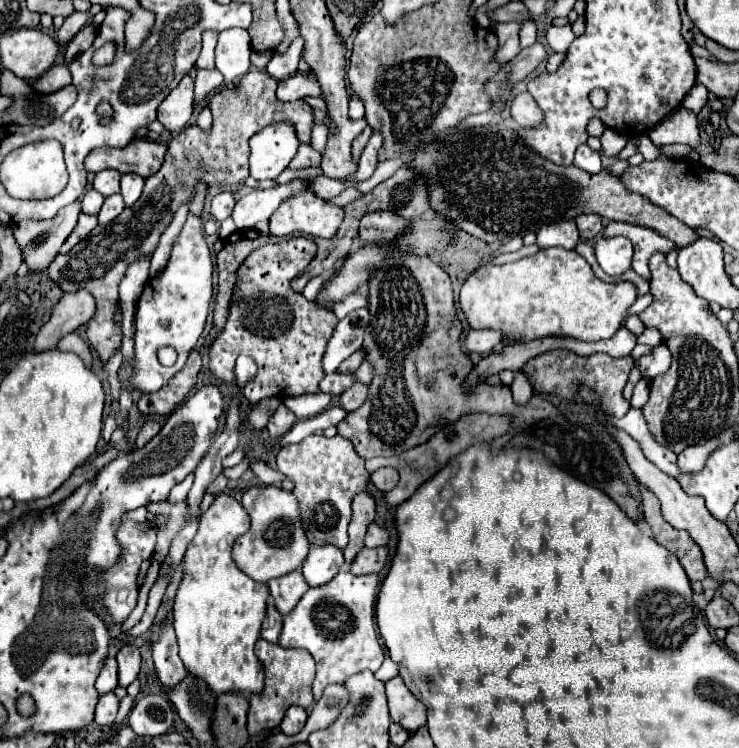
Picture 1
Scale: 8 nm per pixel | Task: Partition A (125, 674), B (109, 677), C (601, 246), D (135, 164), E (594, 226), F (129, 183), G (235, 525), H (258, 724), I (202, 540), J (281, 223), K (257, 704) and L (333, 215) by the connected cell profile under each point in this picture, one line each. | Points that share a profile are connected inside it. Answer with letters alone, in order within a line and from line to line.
A
B
C
D
E
F
G I
H K
J L

